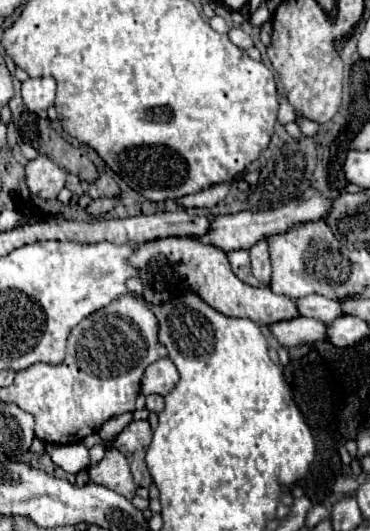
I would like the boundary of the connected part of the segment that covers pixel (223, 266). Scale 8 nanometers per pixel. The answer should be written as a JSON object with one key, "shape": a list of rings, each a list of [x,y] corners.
{"shape":[[[166,237],[166,239],[154,239],[142,243],[134,255],[130,257],[130,263],[140,269],[140,275],[134,279],[128,279],[128,289],[134,293],[142,293],[148,301],[164,301],[168,295],[168,287],[172,291],[180,291],[182,287],[188,287],[214,307],[216,311],[228,315],[228,317],[248,317],[258,323],[278,323],[288,321],[300,315],[296,309],[296,303],[286,295],[272,293],[270,287],[252,287],[240,281],[226,259],[226,253],[212,245],[202,245],[198,239],[192,237]]]}

